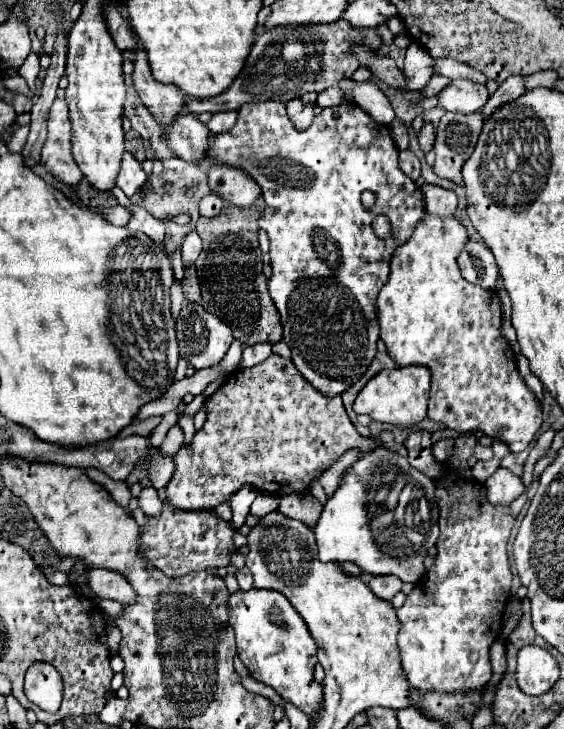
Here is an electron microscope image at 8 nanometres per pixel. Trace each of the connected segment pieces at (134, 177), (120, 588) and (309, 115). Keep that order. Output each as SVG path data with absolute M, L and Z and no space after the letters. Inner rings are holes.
M126 152L124 154L124 160L122 160L122 170L120 170L120 174L118 174L118 188L128 196L128 198L132 198L132 194L144 184L144 180L146 180L148 176L144 174L144 170L140 168L140 164L136 162L136 158L130 154L130 152Z
M96 568L90 570L88 574L88 584L94 590L94 594L98 598L106 598L106 600L116 600L122 606L134 604L136 600L136 592L134 588L128 584L128 580L112 570L104 570L104 568Z
M290 100L286 104L288 108L288 116L294 122L296 128L306 128L310 126L312 118L314 118L314 104L302 104L302 100Z

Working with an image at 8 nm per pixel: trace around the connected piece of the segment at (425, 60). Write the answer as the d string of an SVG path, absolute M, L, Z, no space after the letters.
M412 42L406 50L402 72L406 76L406 86L410 90L424 90L430 76L434 74L434 58L422 46Z

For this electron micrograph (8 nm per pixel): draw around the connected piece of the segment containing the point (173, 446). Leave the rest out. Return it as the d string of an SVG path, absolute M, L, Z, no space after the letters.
M174 424L174 426L168 430L168 436L166 436L164 444L160 446L160 452L172 456L174 452L178 452L178 448L180 448L182 444L184 444L184 432L182 432L182 428L180 428L178 424Z

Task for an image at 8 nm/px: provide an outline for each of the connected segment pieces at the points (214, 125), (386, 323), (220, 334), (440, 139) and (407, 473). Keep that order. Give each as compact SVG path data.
M218 112L210 118L210 122L206 126L212 134L222 134L222 132L228 132L234 126L236 118L238 118L238 112Z
M426 214L426 218L416 226L412 238L392 256L390 280L378 296L380 338L386 344L390 358L398 366L426 366L430 370L430 420L462 434L480 430L490 438L506 442L512 452L522 452L534 442L542 426L542 410L538 408L532 392L516 368L512 346L500 334L502 312L497 292L478 288L466 282L460 274L456 258L466 240L466 228L456 218L442 220Z
M186 304L176 324L180 356L196 358L196 368L218 364L232 344L230 328L200 304Z
M446 112L446 116L438 124L436 144L434 144L436 162L432 168L440 178L462 184L460 170L462 164L474 152L482 124L484 118L478 112L476 114Z
M384 446L368 452L342 476L336 494L326 502L318 526L314 528L320 562L354 562L372 576L394 574L402 582L416 584L424 574L424 556L438 536L438 506L434 500L434 480L412 468L408 460Z

